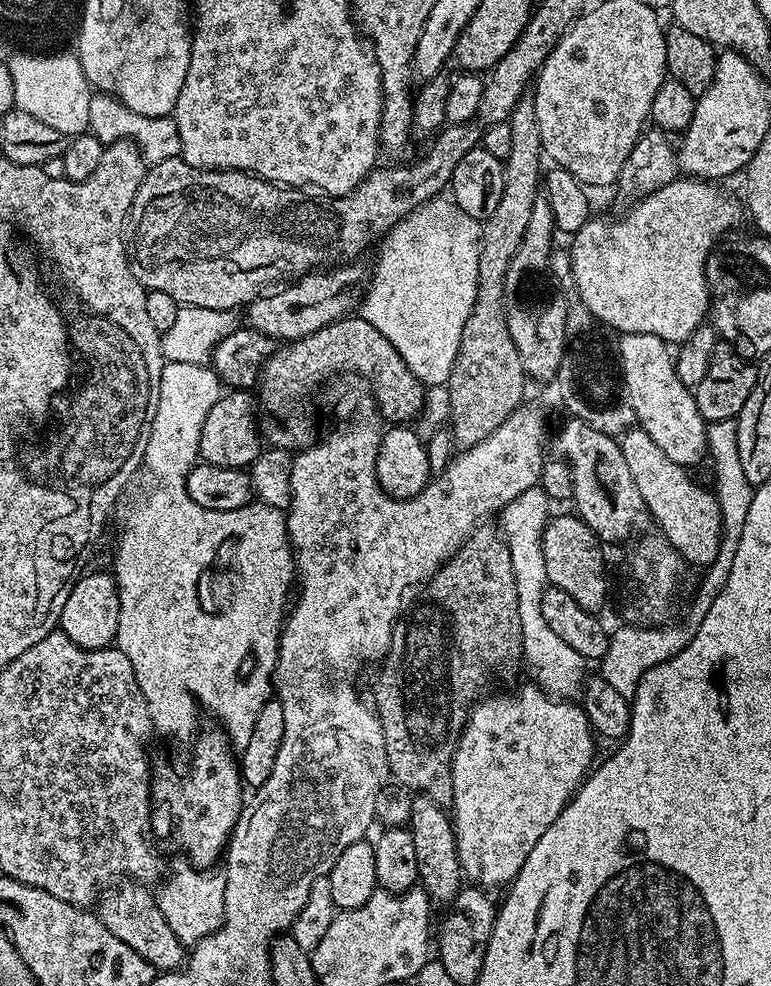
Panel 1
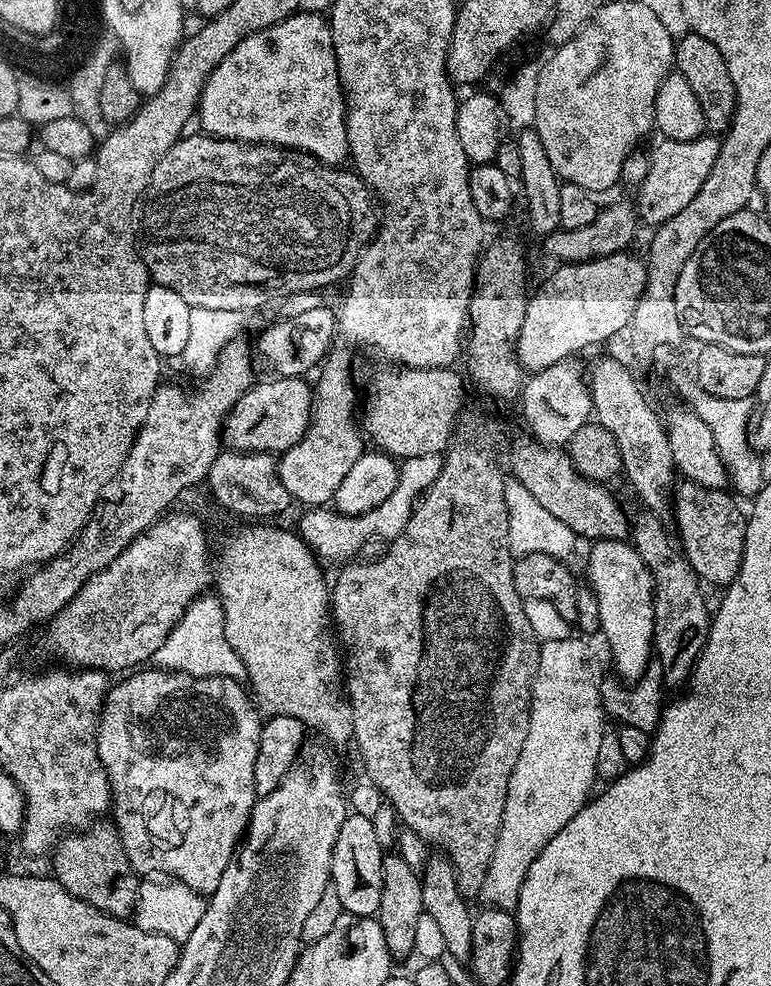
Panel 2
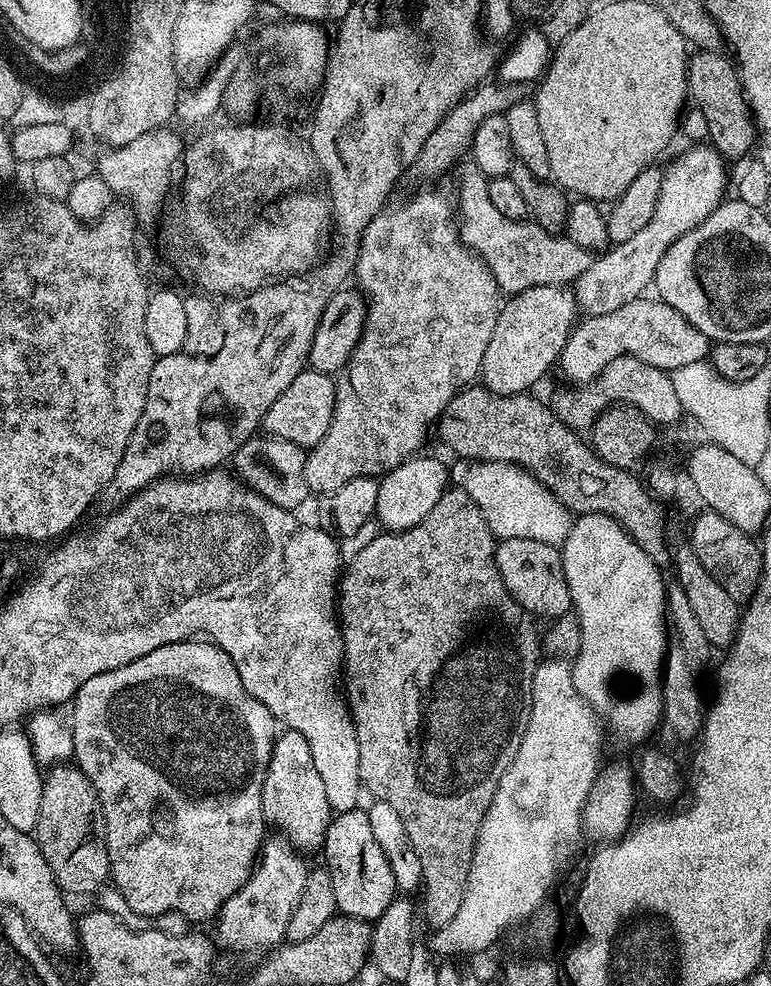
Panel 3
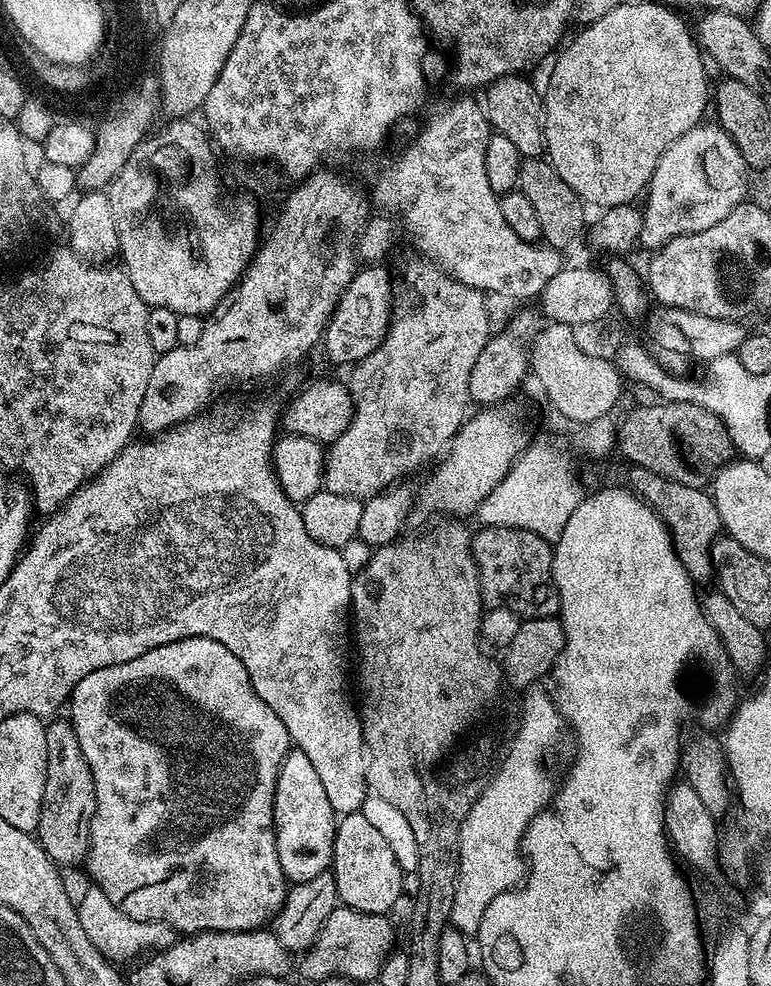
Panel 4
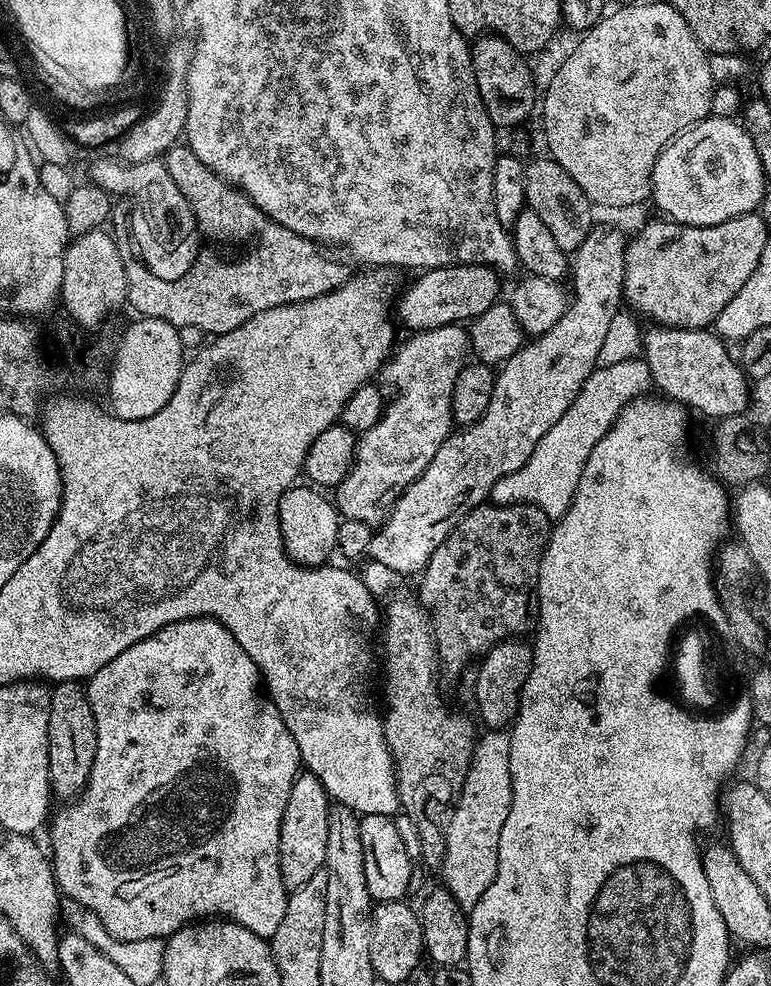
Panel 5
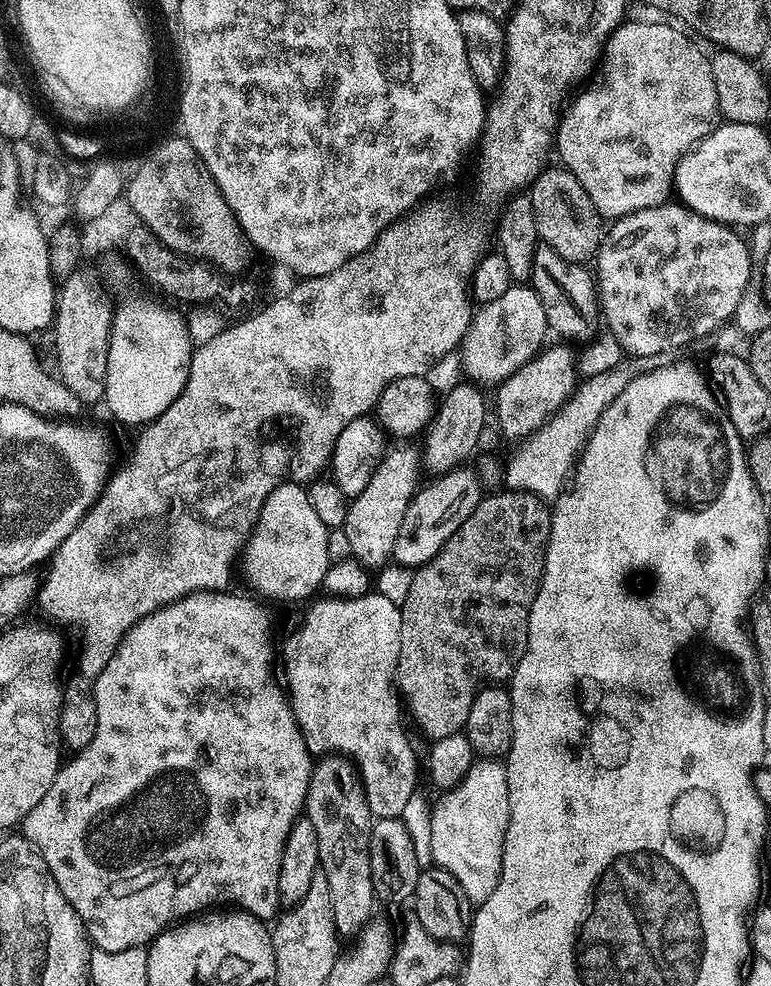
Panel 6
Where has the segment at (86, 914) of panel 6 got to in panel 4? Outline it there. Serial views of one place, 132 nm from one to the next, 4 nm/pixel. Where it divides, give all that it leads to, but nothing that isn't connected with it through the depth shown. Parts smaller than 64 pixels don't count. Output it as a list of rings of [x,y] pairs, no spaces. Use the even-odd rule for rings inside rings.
[[[205,636],[186,638],[146,650],[130,662],[118,666],[106,666],[86,674],[78,686],[74,686],[70,697],[70,719],[82,742],[82,754],[92,766],[92,777],[96,780],[96,812],[92,816],[92,828],[88,831],[88,854],[86,865],[92,875],[91,883],[100,888],[130,918],[135,920],[161,920],[175,928],[180,934],[198,932],[255,932],[263,929],[267,922],[275,921],[276,914],[284,905],[286,881],[282,866],[278,862],[276,849],[276,827],[274,826],[274,794],[278,774],[290,751],[290,741],[282,718],[258,698],[250,682],[246,666],[222,642]]]

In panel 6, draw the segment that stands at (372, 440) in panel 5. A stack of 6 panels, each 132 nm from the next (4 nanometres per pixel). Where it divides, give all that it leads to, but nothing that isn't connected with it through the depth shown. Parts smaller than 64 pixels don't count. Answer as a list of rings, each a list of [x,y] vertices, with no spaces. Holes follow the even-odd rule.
[[[396,448],[385,451],[384,459],[376,466],[376,471],[366,482],[366,490],[362,494],[351,497],[348,513],[344,516],[342,527],[346,534],[346,542],[350,542],[351,559],[367,570],[379,570],[393,559],[392,551],[398,538],[398,529],[402,527],[402,514],[406,514],[406,506],[410,506],[413,496],[418,491],[416,474],[420,472],[418,452],[412,448]]]

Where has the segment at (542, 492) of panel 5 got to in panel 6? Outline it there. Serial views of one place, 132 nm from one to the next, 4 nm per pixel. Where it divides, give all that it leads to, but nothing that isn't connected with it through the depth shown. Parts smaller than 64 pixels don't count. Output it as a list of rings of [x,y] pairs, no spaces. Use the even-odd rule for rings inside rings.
[[[648,354],[637,357],[625,357],[614,370],[603,371],[601,374],[585,377],[577,383],[577,388],[564,401],[554,415],[536,431],[531,433],[516,453],[508,460],[508,469],[503,469],[502,480],[513,492],[532,492],[545,501],[555,501],[560,494],[580,448],[591,428],[606,408],[625,389],[635,376],[660,369],[660,354]]]

